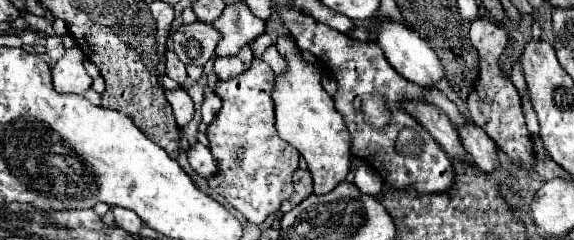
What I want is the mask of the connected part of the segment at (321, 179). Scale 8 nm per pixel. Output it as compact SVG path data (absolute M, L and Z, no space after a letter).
M287 35L277 39L277 51L287 59L289 69L285 75L277 77L273 89L275 119L279 137L291 143L301 157L307 161L307 169L313 175L313 187L317 195L325 195L335 189L349 173L351 165L351 137L343 123L341 113L333 107L333 99L321 87L321 71L305 63Z

